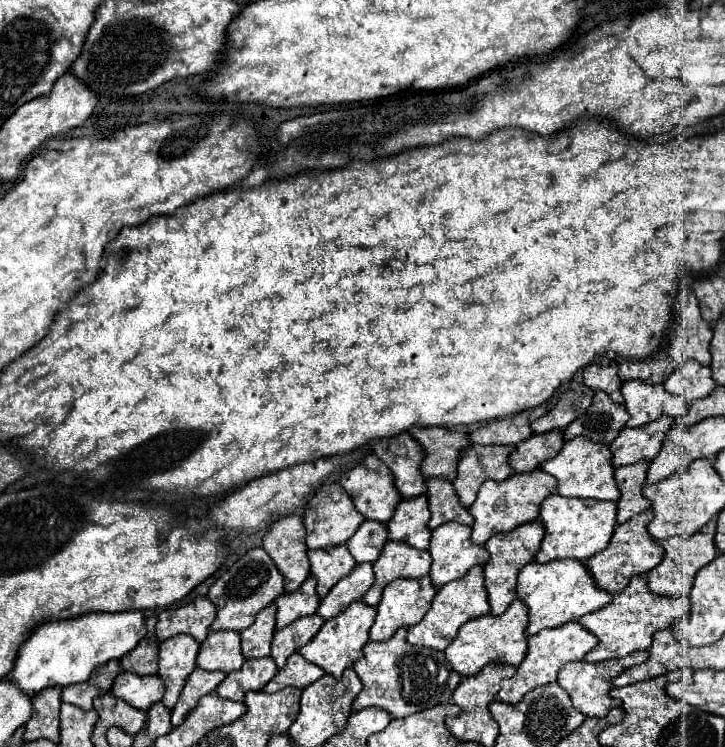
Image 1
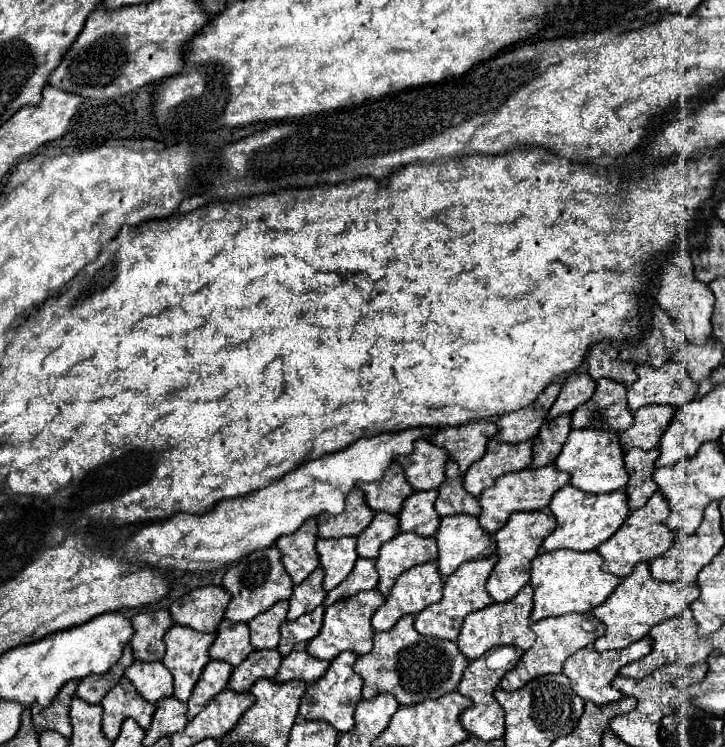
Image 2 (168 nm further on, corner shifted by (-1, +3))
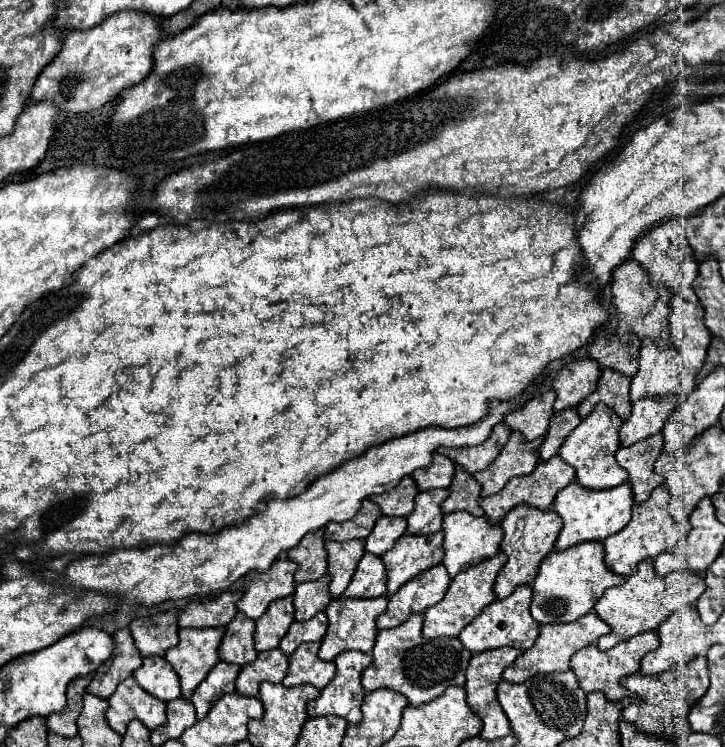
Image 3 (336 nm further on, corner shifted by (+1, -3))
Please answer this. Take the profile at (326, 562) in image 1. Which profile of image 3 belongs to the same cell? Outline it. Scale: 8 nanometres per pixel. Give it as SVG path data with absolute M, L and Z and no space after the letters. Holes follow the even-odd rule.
M364 539L346 541L346 543L330 541L330 543L326 543L326 551L328 551L328 573L332 575L330 593L332 593L332 597L340 597L346 591L346 587L350 585L350 579L356 571L358 561L366 553Z

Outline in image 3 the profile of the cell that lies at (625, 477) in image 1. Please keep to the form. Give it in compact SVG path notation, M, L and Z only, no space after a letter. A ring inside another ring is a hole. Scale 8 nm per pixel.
M654 433L630 447L620 447L616 451L616 461L630 475L634 501L642 503L648 495L664 483L664 477L654 471L654 461L662 453L664 439L662 433Z

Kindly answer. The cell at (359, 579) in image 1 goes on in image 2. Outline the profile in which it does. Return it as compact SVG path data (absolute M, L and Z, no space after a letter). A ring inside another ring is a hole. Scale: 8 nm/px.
M358 559L352 573L336 589L332 589L326 595L324 607L330 607L332 603L336 603L340 599L346 599L346 597L352 597L352 595L356 595L360 591L374 589L376 583L378 583L378 573L376 573L374 565L376 565L374 559Z

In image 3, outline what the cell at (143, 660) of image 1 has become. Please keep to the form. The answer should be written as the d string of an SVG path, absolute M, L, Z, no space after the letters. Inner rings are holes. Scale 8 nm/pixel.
M170 609L154 617L136 619L130 623L130 631L142 657L164 657L170 647L178 645L178 611Z

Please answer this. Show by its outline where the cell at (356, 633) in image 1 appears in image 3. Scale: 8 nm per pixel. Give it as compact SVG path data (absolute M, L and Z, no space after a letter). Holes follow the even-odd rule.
M338 597L338 599L332 599L326 607L326 615L328 615L330 623L328 623L328 631L324 635L322 647L320 647L320 659L334 661L336 655L346 649L356 649L362 653L372 651L376 635L378 635L376 619L378 619L378 615L382 615L386 611L386 605L388 605L388 597L372 597L372 599Z

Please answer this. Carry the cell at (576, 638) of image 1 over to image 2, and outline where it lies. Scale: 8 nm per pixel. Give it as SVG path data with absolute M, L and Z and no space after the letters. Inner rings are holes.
M568 613L568 615L560 615L560 617L532 623L530 627L536 633L536 643L522 655L518 665L502 677L500 689L504 689L504 691L516 691L540 675L562 673L562 665L570 655L588 647L600 635L604 635L604 625L592 613Z

